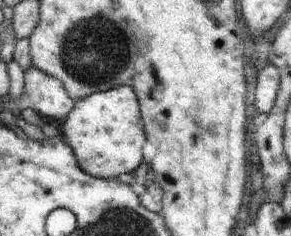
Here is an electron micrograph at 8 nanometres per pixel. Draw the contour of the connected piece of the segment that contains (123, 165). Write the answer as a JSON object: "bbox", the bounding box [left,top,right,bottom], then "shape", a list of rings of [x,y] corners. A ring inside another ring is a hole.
{"bbox":[59,86,147,180],"shape":[[[130,86],[115,87],[79,99],[75,102],[74,109],[66,115],[66,119],[59,124],[59,128],[64,141],[74,152],[78,167],[92,177],[107,180],[118,178],[122,173],[134,173],[144,159],[142,147],[147,141],[144,123],[142,123],[139,101]]]}

